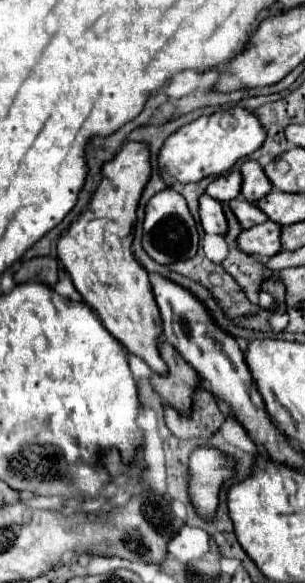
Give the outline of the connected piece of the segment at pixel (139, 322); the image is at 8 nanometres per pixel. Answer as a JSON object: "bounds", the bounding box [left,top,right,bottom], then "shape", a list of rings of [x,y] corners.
{"bounds":[56,142,166,374],"shape":[[[138,142],[124,144],[120,148],[120,152],[110,162],[106,162],[102,166],[102,180],[100,180],[96,192],[92,194],[90,208],[86,212],[82,212],[80,218],[70,224],[68,234],[60,236],[56,250],[58,250],[58,260],[62,262],[66,272],[70,274],[76,290],[84,296],[84,302],[98,314],[104,328],[114,338],[118,338],[126,346],[128,352],[140,356],[154,372],[164,374],[166,364],[162,362],[158,348],[156,348],[158,338],[162,336],[162,328],[158,326],[158,306],[154,302],[148,272],[136,262],[136,258],[130,252],[138,200],[140,200],[140,194],[142,194],[148,178],[150,178],[150,160],[148,158],[150,158],[150,154],[148,154],[146,146],[142,146]]]}

